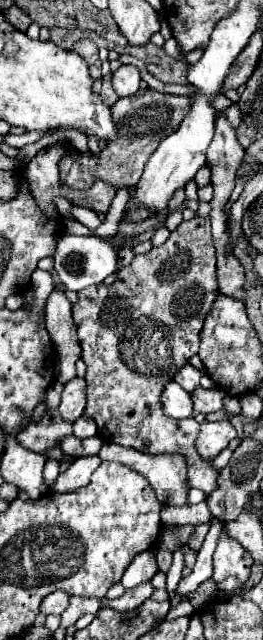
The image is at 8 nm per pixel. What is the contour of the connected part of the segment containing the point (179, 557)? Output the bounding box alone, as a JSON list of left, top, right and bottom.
[166,550,184,598]

